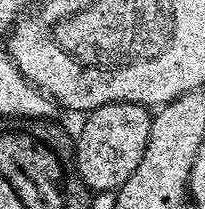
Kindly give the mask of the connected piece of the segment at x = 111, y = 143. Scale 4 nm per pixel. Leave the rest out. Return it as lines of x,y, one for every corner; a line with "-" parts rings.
110,103
101,105
86,116
87,119
74,140
75,168
88,191
118,191
133,169
141,165
145,145
149,141
152,112
139,103

